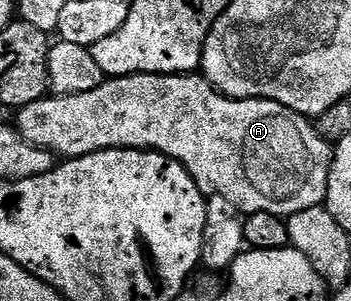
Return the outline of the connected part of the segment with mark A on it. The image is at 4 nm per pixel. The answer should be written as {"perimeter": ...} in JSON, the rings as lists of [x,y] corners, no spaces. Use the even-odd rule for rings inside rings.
{"perimeter":[[[179,74],[177,76],[119,76],[107,79],[96,90],[88,90],[88,94],[72,94],[71,96],[55,96],[47,94],[42,99],[32,102],[28,106],[17,109],[16,127],[18,132],[28,142],[40,146],[44,150],[54,153],[58,158],[73,158],[75,156],[87,156],[100,150],[109,148],[145,148],[147,152],[159,152],[176,162],[180,162],[192,174],[196,186],[202,195],[209,198],[219,196],[228,198],[239,213],[271,212],[283,218],[289,218],[300,210],[309,208],[321,208],[325,205],[328,194],[328,174],[332,159],[332,144],[325,136],[321,136],[317,127],[307,117],[301,116],[296,110],[288,106],[280,106],[280,102],[271,100],[233,100],[230,96],[224,96],[216,88],[211,88],[210,83],[198,74]]]}

